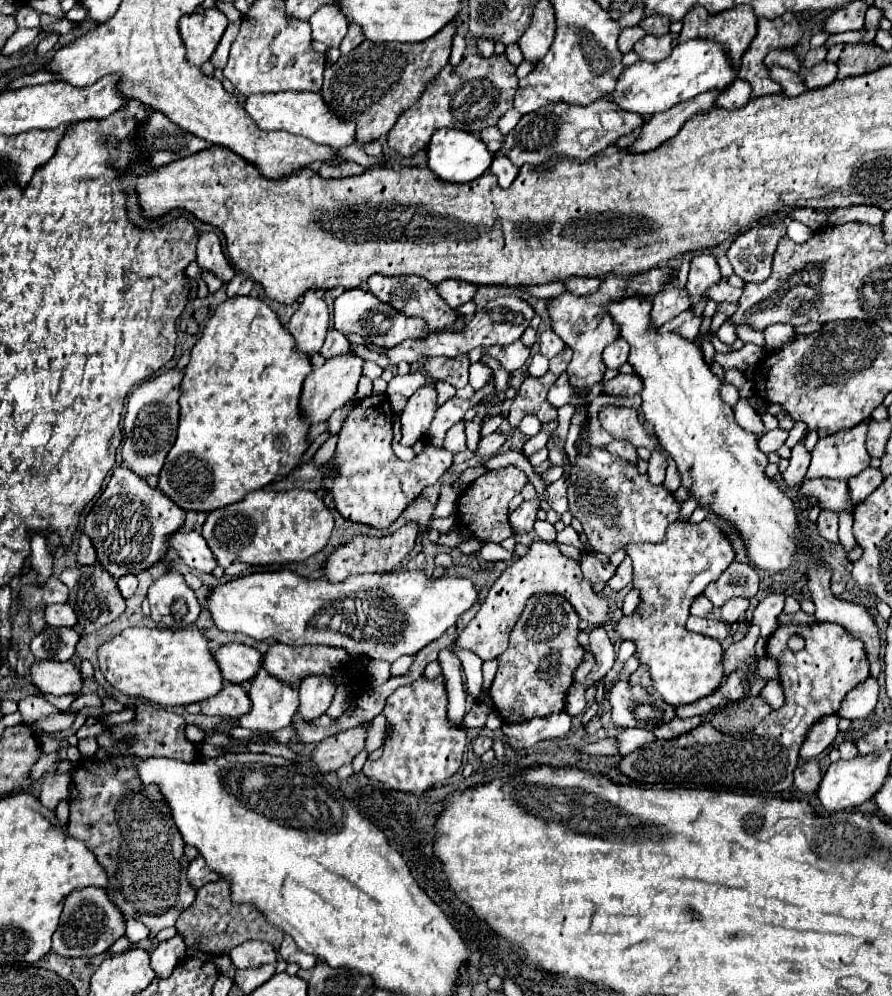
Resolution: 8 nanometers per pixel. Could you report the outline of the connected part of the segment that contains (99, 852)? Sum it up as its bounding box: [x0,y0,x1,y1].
[67,703,197,939]

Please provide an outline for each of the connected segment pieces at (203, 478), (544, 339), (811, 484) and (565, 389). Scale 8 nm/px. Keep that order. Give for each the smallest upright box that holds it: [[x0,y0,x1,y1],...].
[[159,295,311,511],[539,331,565,359],[801,479,853,511],[549,373,575,407]]

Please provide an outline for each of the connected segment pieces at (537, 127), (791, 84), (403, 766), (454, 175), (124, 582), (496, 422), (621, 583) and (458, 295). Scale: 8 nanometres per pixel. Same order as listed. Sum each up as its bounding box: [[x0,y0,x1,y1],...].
[[497,101,641,167],[769,65,807,97],[363,675,467,793],[427,129,493,183],[117,575,137,599],[480,414,505,437],[607,553,631,591],[437,279,477,307]]

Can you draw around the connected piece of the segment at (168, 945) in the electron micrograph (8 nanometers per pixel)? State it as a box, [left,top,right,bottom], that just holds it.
[151,935,187,979]

